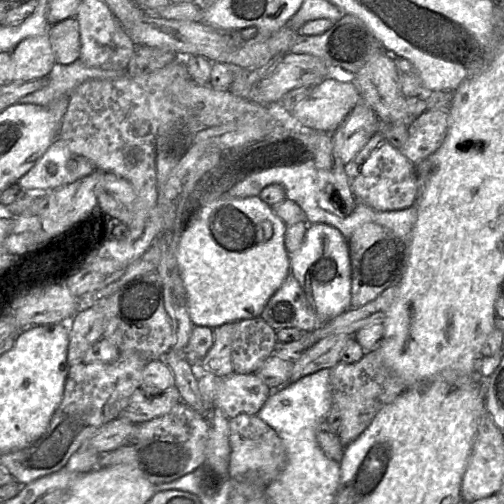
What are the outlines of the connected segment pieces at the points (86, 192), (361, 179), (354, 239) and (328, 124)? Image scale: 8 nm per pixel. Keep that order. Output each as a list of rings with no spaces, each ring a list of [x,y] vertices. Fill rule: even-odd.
[[[96,169],[91,175],[82,177],[73,183],[53,190],[46,190],[48,192],[37,196],[26,210],[26,214],[21,215],[32,215],[36,217],[41,224],[41,229],[47,236],[52,237],[61,233],[97,206],[95,187],[102,174],[103,171]]]
[[[380,133],[344,165],[344,171],[355,199],[376,211],[402,210],[414,205],[418,198],[414,164]]]
[[[372,222],[358,227],[347,243],[351,263],[351,308],[357,308],[398,283],[407,262],[407,244],[391,230]]]
[[[325,78],[313,86],[307,98],[295,105],[291,114],[305,127],[326,133],[333,133],[359,101],[360,95],[353,83]]]

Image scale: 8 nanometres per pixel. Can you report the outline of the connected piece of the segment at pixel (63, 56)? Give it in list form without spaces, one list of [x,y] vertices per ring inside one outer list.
[[[69,17],[51,25],[47,35],[57,64],[68,65],[79,59],[80,32],[75,17]]]

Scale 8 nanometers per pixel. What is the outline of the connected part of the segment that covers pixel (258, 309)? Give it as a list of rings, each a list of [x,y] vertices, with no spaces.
[[[258,196],[218,198],[192,214],[178,244],[177,264],[187,294],[189,318],[194,326],[214,329],[260,317],[268,300],[290,273],[290,259],[285,248],[286,227],[285,222]]]

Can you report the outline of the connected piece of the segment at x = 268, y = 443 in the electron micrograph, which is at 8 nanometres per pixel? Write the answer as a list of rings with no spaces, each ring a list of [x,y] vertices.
[[[239,414],[229,418],[229,476],[234,481],[253,481],[264,489],[283,472],[286,464],[285,447],[278,434],[258,415]]]

